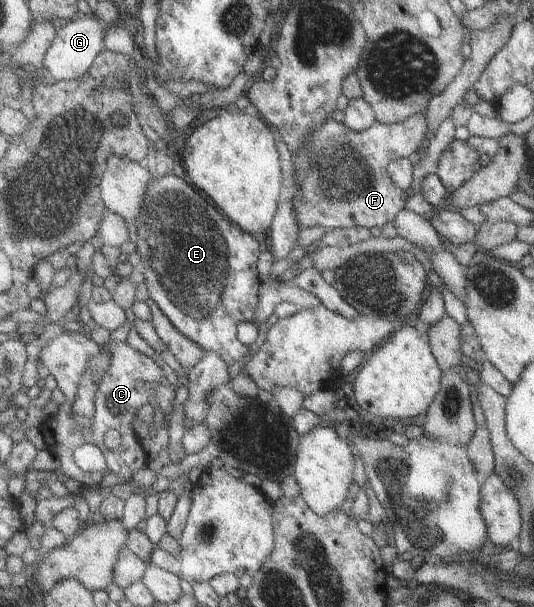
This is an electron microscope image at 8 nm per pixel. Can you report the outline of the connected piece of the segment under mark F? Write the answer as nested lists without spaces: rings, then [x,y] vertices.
[[[418,113],[409,120],[392,124],[374,123],[372,127],[357,131],[329,119],[310,133],[309,141],[297,155],[292,156],[293,172],[298,187],[302,189],[300,199],[292,198],[300,230],[305,227],[324,227],[327,231],[340,227],[363,226],[364,228],[384,228],[407,207],[409,200],[406,191],[397,187],[390,178],[389,167],[392,161],[399,158],[409,158],[422,148],[422,141],[429,136],[429,122],[425,113]]]

